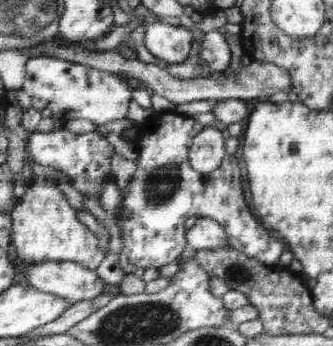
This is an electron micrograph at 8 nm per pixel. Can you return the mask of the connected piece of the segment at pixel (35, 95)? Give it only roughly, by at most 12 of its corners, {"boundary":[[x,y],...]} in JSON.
{"boundary":[[30,57],[21,88],[61,125],[127,115],[134,84],[73,61]]}

